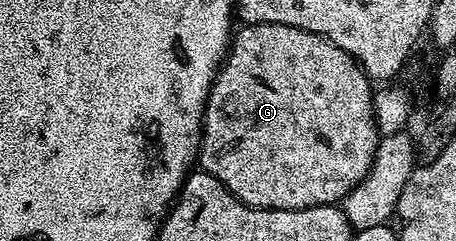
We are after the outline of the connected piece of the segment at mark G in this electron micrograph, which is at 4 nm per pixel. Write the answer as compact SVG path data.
M246 23L235 30L228 54L222 60L210 96L206 99L206 110L202 112L202 141L198 144L197 162L216 181L220 181L241 203L250 207L276 207L278 209L302 209L304 207L328 207L337 204L370 171L374 154L378 148L380 132L374 121L374 91L371 80L366 78L358 60L337 47L331 39L293 27L287 23Z

